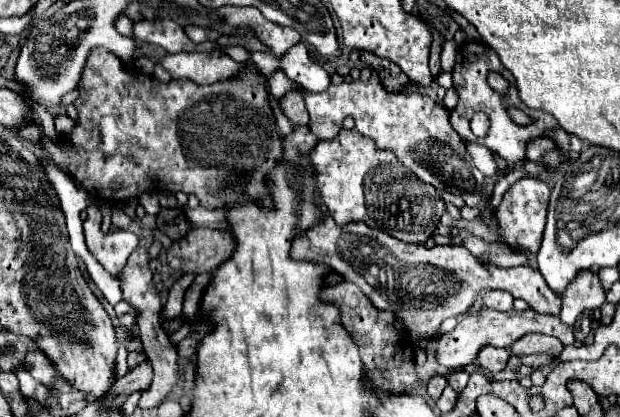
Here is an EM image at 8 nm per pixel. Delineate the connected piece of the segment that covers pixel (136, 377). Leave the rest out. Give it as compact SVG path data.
M144 361L142 365L130 369L124 377L120 377L118 383L114 383L114 389L116 389L116 393L126 393L126 395L130 395L134 391L144 391L150 387L152 377L154 377L152 363Z

